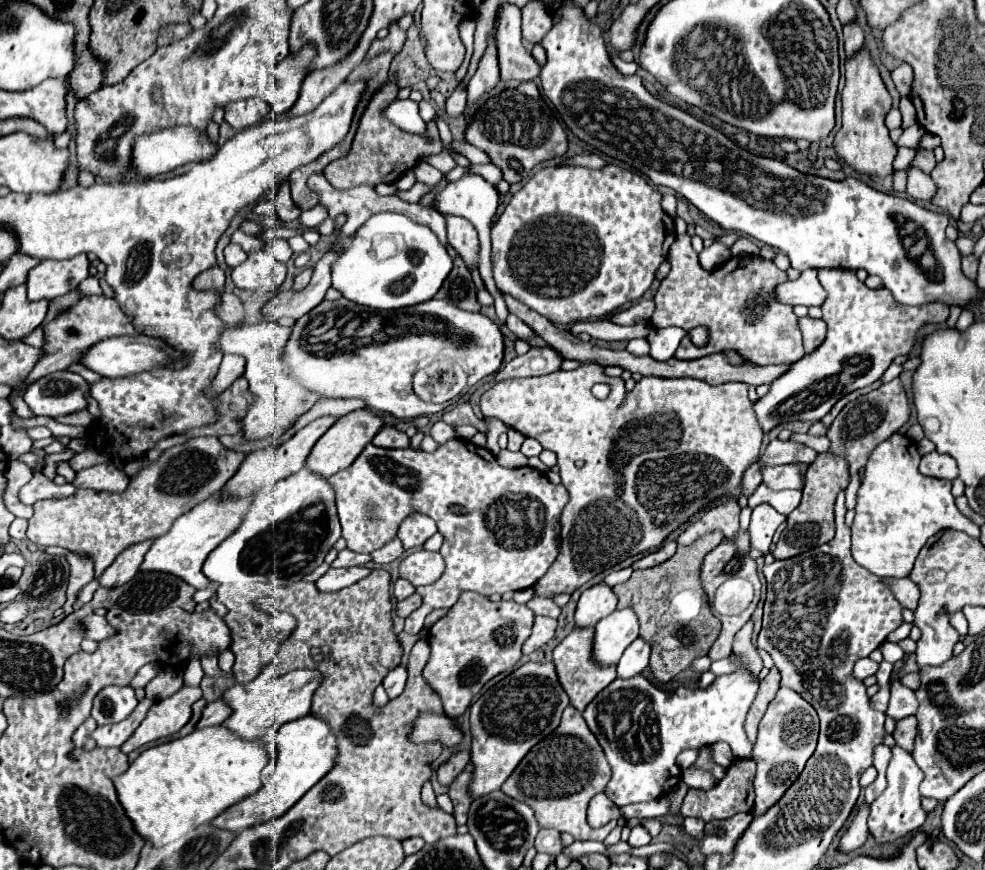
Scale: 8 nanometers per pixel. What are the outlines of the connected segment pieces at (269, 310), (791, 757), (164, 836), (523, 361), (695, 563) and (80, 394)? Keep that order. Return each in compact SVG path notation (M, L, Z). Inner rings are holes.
M334 250L326 252L316 264L310 284L302 290L278 292L272 300L268 300L262 306L260 318L262 320L278 320L282 316L290 316L290 318L298 320L300 316L310 312L316 304L320 304L324 300L326 290L332 286L330 274L332 274L332 264L336 260L338 260L338 252L334 252Z
M782 686L760 722L758 740L752 750L752 760L756 760L758 764L754 780L754 790L756 790L756 804L752 810L754 818L762 816L768 808L772 808L784 796L784 792L794 784L794 780L804 770L808 758L814 754L816 740L818 740L816 710L802 696Z
M212 726L144 750L124 774L116 776L114 786L136 834L162 848L254 794L264 766L266 750L258 742L240 740L224 726Z
M550 346L530 348L524 356L512 358L498 374L496 382L504 378L526 378L526 376L544 376L550 372L558 372L564 362L564 356Z
M712 532L698 538L690 546L678 546L676 554L648 570L634 570L632 578L614 586L618 596L618 608L632 608L640 620L640 636L652 646L650 668L658 682L670 682L676 674L688 668L688 664L704 656L710 644L720 634L720 620L708 606L708 596L700 588L698 574L706 552L722 542L722 532Z
M62 370L48 374L24 392L24 400L36 416L50 414L74 414L88 408L86 396L90 394L90 384L74 372Z

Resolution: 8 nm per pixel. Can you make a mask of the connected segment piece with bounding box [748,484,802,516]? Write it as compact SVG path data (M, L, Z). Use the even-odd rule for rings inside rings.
M760 484L754 496L748 498L748 506L756 508L760 502L769 503L776 511L788 516L800 504L800 496L802 496L800 490L772 491L764 488L764 484Z

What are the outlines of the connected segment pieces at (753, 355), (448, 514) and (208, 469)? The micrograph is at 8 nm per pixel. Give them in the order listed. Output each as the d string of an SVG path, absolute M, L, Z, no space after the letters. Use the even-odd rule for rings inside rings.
M677 235L674 244L670 246L670 254L668 260L672 264L670 274L662 280L654 302L656 302L656 310L652 314L650 324L654 328L664 328L664 326L680 326L686 332L690 332L696 326L706 326L710 336L708 336L708 344L698 348L692 344L690 336L686 334L676 350L676 358L680 360L694 360L694 358L702 358L714 352L724 352L728 348L738 350L744 358L752 360L754 364L766 366L766 364L792 364L796 360L800 360L800 356L804 356L804 348L802 348L802 334L798 328L798 316L792 312L792 306L780 304L774 300L772 296L772 288L780 282L786 280L786 274L782 270L778 270L770 260L764 260L760 256L756 258L730 258L726 264L722 264L716 270L704 270L700 266L698 254L694 252L691 245L691 237L689 235Z
M452 438L440 444L434 452L416 450L412 446L380 448L368 444L360 452L356 462L352 462L346 470L330 476L328 482L336 492L342 538L352 552L374 552L384 542L392 540L396 536L400 520L404 520L412 510L420 510L436 520L438 532L444 536L440 554L446 562L446 570L434 584L416 588L424 602L422 608L406 618L404 632L408 634L418 634L424 626L424 618L432 610L454 606L458 596L466 590L494 596L534 586L548 572L560 552L560 514L568 504L568 490L562 484L552 484L540 470L528 466L504 468L496 462L496 456L488 448L478 448L472 442L460 438Z
M214 436L190 438L184 444L164 450L156 462L142 468L122 494L80 488L66 498L36 502L28 540L44 548L62 546L88 556L94 562L98 578L126 548L166 534L176 518L218 494L236 474L242 460L244 452L228 450Z

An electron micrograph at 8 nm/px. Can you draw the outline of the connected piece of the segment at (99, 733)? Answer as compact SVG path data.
M144 698L144 700L140 700L138 706L134 708L132 716L128 716L128 718L122 720L120 724L98 726L98 728L96 728L96 734L92 734L94 740L96 740L96 744L98 744L98 746L104 746L104 748L108 748L108 746L122 746L122 744L134 734L134 730L142 724L142 720L146 718L146 712L150 710L152 704L154 704L154 700Z

